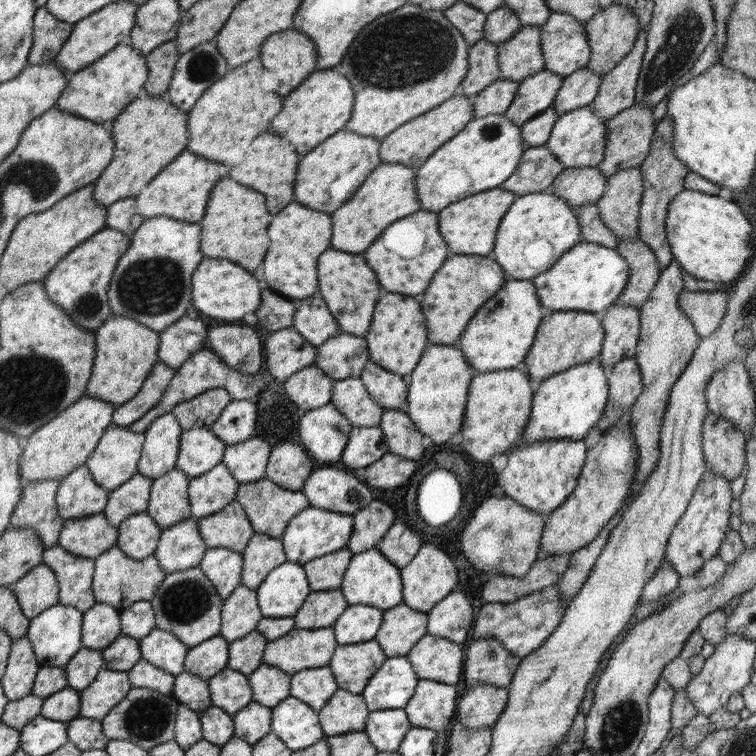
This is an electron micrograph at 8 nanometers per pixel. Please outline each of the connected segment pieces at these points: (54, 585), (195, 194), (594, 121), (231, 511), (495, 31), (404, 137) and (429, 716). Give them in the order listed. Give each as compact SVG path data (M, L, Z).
M40 563L12 585L12 591L28 618L38 616L60 600L58 579L47 564Z
M186 148L140 189L135 196L132 211L142 216L144 220L157 216L168 216L174 220L198 223L204 216L210 191L226 174L228 170L224 164L202 160L200 156Z
M592 106L562 113L553 124L550 138L545 147L565 166L565 168L596 167L603 160L607 120L595 115Z
M236 500L221 512L198 519L198 528L207 548L227 548L240 553L255 534L246 511Z
M506 7L490 11L487 16L483 38L490 43L500 44L508 41L522 28L518 16Z
M458 93L449 100L408 122L395 128L388 136L381 139L379 157L382 163L403 164L410 167L420 167L430 155L446 141L456 136L460 130L473 118L473 98Z
M418 679L414 694L404 706L410 725L434 731L446 731L456 716L461 686Z

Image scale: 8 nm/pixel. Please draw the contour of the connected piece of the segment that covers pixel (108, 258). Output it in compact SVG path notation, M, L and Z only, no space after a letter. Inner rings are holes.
M112 227L102 228L70 249L54 268L45 276L43 288L51 302L62 307L73 321L87 330L97 329L106 319L112 316L107 292L118 259L130 246L132 236L124 235Z

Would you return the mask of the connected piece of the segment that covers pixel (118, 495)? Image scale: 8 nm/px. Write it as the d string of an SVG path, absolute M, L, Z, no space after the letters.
M138 473L122 486L109 491L108 504L103 511L106 521L117 528L126 518L146 512L152 482L152 479Z

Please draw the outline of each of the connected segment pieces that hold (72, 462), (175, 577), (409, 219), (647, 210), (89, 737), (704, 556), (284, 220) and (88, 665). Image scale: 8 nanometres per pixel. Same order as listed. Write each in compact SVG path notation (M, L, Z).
M84 395L58 416L35 430L23 441L24 452L19 460L22 478L30 483L42 480L61 481L76 468L85 465L86 459L90 458L98 446L98 441L104 436L106 427L112 424L115 408L116 405L111 402L96 396Z
M198 566L167 574L158 592L151 600L156 627L171 632L188 647L198 646L201 642L216 636L221 627L221 610L224 599L218 595L214 585Z
M419 210L387 225L377 240L361 254L383 290L419 298L434 273L452 253L440 233L438 213Z
M671 116L664 117L656 126L652 135L649 153L640 165L643 182L643 193L640 199L638 237L651 248L656 255L659 271L662 272L675 260L671 253L670 243L666 237L666 217L668 203L684 190L684 177L689 168L676 158L671 143L673 137L673 120Z
M76 717L68 723L68 740L82 751L105 750L109 738L102 731L102 722Z
M709 470L702 476L702 480L692 495L689 506L678 524L671 532L666 545L665 559L674 568L678 578L695 576L702 570L703 564L718 554L722 541L729 531L731 518L730 506L732 504L732 491L726 478L718 476Z
M292 202L274 216L267 229L270 246L259 269L264 283L280 295L294 300L317 294L317 260L322 252L330 248L332 240L332 220L328 213L314 212L310 208L302 208L298 202Z
M85 646L79 648L64 666L68 687L81 691L96 678L104 666L102 651Z

